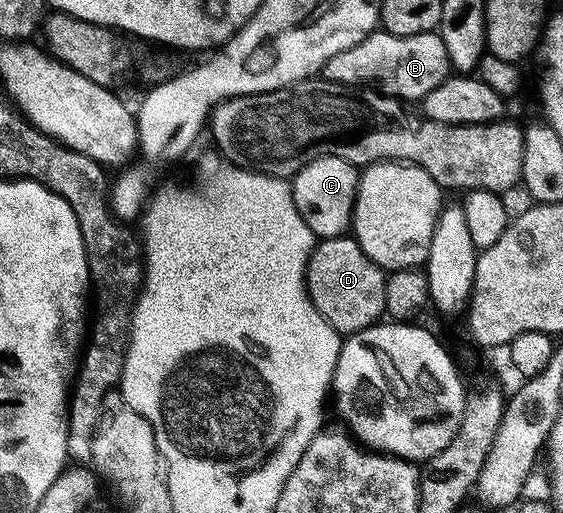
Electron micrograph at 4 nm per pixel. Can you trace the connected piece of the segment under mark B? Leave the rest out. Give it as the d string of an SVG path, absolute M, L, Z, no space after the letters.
M375 31L367 36L371 37L365 38L360 45L352 44L341 55L329 59L322 76L342 85L378 87L388 97L398 97L408 103L422 102L452 76L449 51L438 32L416 37L394 37L386 31Z

